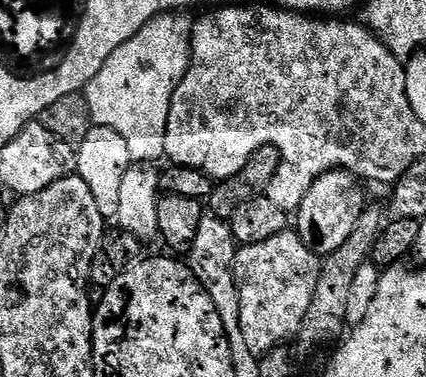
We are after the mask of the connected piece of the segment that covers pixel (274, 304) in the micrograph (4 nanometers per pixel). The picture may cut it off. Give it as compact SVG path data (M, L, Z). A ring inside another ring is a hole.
M291 228L259 244L244 246L236 253L233 271L239 306L237 323L252 355L263 356L282 347L286 338L294 339L298 335L317 288L320 265L320 255L312 252ZM289 274L297 274L293 282Z

